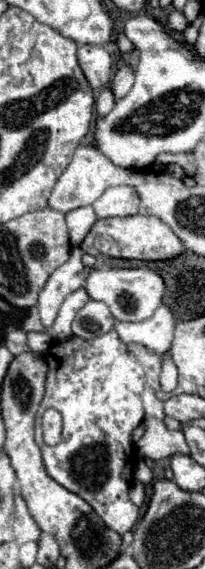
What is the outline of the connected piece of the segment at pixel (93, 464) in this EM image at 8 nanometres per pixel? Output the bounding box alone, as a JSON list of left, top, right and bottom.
[36,329,158,535]

